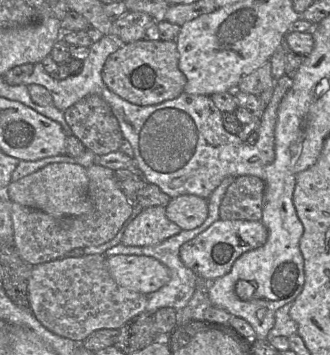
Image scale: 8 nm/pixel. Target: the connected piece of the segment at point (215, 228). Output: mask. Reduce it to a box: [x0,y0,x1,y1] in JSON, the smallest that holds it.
[179,219,268,283]

